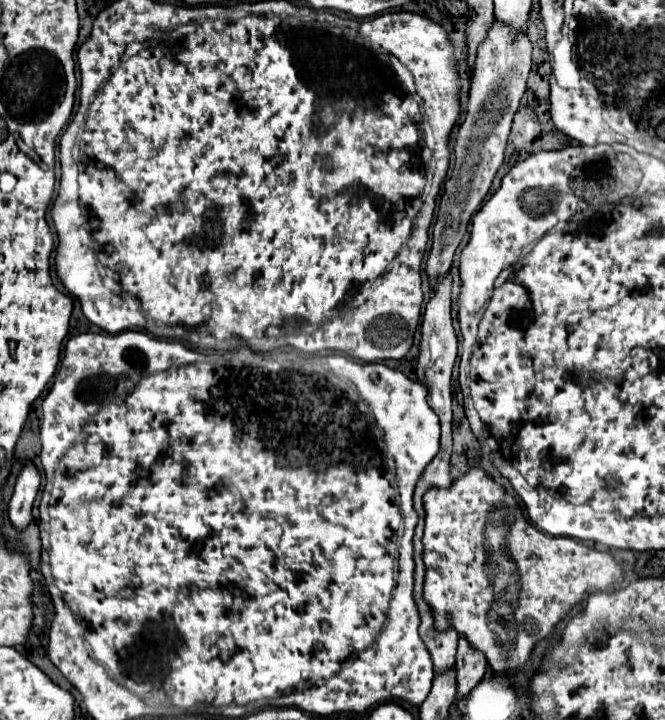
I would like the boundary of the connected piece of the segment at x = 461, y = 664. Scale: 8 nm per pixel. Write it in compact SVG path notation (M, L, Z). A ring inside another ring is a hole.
M459 636L459 648L457 648L457 696L467 696L483 678L485 670L481 666L487 666L487 658L483 652L475 650L465 636Z

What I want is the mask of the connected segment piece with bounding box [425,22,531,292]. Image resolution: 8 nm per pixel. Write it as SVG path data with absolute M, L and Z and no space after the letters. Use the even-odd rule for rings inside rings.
M491 26L483 46L479 46L479 58L475 62L475 74L469 90L467 116L459 126L455 138L455 166L451 178L445 182L445 192L439 202L437 220L433 226L433 244L425 262L425 272L429 276L429 288L435 290L437 278L443 278L453 262L455 250L461 238L467 232L467 224L475 210L481 206L487 196L491 182L503 164L503 154L511 130L513 116L519 108L519 100L525 92L525 82L531 70L531 42L525 32L515 38L515 42L507 42L507 34L499 30L499 26Z

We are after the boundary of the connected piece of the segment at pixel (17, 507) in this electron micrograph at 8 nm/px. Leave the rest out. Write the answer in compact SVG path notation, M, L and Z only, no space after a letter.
M27 462L27 466L23 468L23 472L17 478L15 492L9 502L9 520L19 532L23 532L29 526L29 522L33 520L31 508L33 508L37 490L39 490L39 472L31 462Z

